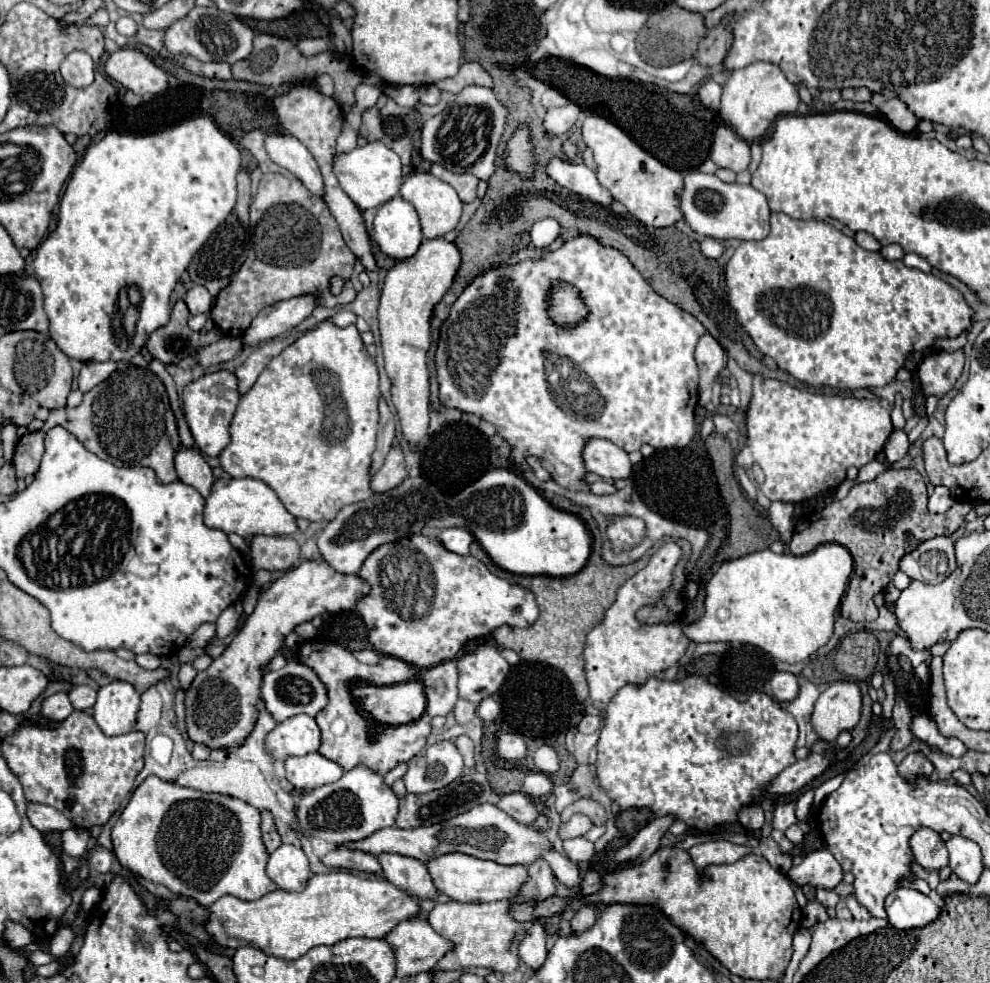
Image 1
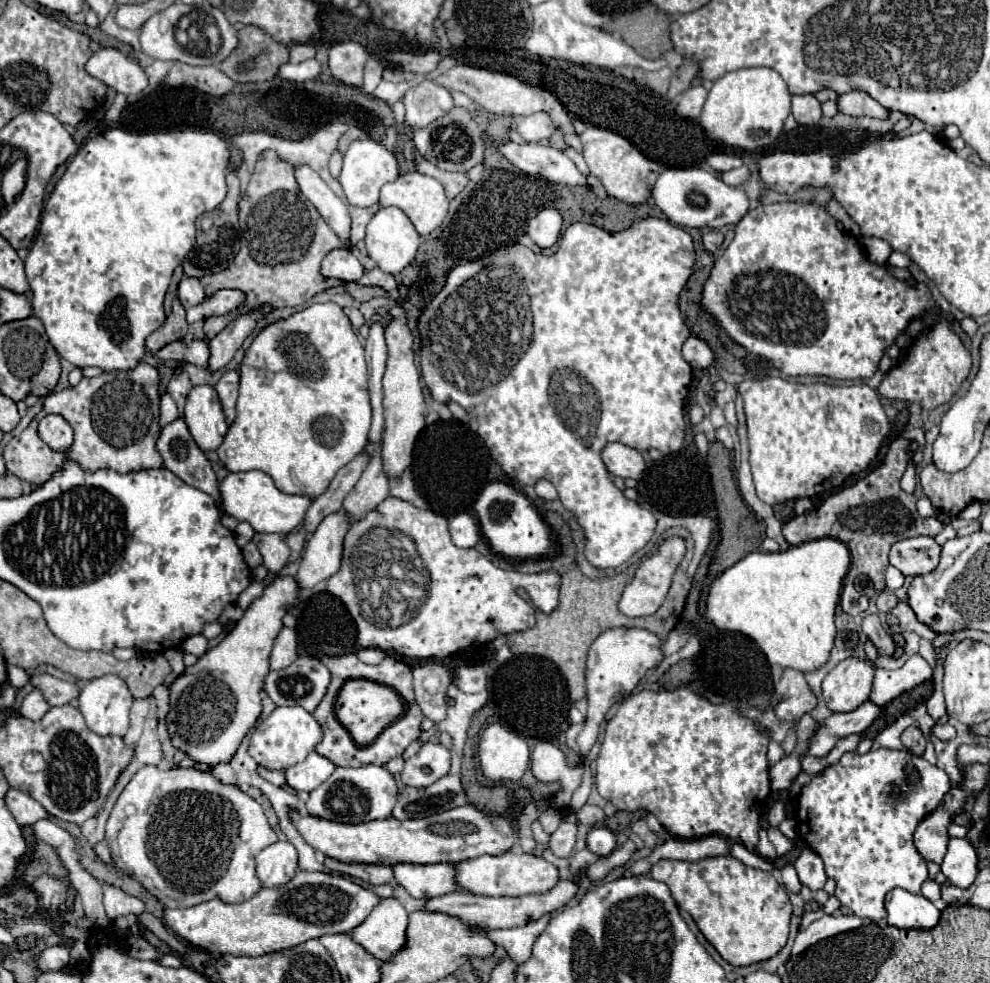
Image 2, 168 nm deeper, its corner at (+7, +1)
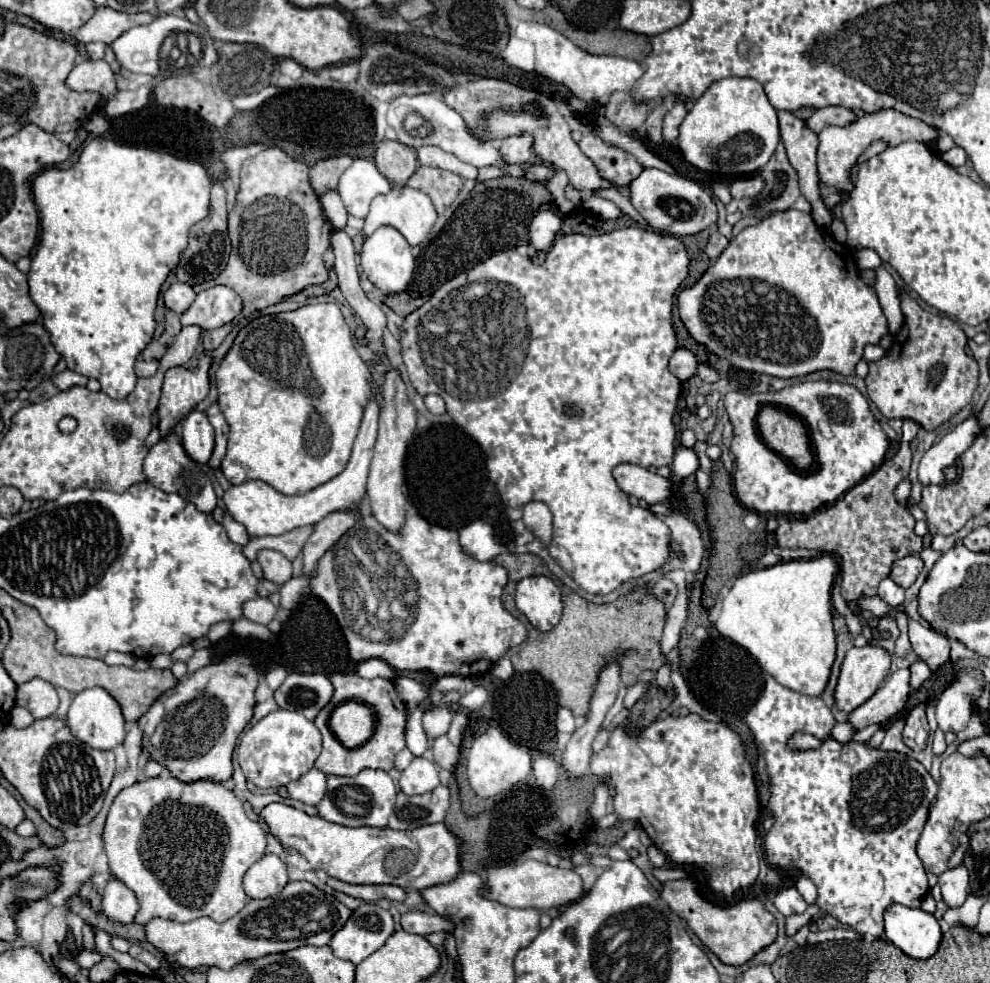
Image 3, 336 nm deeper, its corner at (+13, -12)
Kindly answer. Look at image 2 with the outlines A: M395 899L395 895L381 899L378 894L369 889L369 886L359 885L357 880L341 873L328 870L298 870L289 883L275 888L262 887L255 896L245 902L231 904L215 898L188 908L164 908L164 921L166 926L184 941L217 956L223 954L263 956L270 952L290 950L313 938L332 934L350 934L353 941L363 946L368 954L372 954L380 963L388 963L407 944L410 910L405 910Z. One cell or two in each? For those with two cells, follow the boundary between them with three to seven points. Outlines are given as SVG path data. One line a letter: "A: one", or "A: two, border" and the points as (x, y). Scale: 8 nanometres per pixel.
A: two, border (381, 899), (351, 931), (351, 934)

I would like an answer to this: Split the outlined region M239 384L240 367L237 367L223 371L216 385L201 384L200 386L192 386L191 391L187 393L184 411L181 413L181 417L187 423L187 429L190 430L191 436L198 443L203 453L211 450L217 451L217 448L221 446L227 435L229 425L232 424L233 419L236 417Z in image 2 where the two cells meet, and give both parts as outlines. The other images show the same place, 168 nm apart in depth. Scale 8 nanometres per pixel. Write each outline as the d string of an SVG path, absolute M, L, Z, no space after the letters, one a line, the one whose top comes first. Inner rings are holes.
M240 367L222 372L221 378L217 381L215 389L223 405L223 411L227 422L232 424L236 417L236 402L239 396Z
M210 384L191 387L181 417L203 453L217 451L230 425L217 395L217 389L215 385Z

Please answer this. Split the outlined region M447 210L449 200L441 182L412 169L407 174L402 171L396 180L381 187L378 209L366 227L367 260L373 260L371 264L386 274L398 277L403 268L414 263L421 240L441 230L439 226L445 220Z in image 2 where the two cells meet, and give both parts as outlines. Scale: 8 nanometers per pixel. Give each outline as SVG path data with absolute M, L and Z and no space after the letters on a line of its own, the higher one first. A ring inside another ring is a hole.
M409 169L407 174L405 174L405 171L402 171L396 180L387 182L381 187L378 207L386 206L395 206L403 210L413 226L415 226L415 230L420 234L421 239L423 239L429 238L429 236L433 236L435 232L441 230L439 226L441 226L441 222L447 216L449 200L447 200L441 182L431 178L431 176Z
M395 206L378 207L366 227L364 243L368 252L367 260L373 260L371 264L386 274L398 277L403 268L414 263L421 240L420 234L403 210Z

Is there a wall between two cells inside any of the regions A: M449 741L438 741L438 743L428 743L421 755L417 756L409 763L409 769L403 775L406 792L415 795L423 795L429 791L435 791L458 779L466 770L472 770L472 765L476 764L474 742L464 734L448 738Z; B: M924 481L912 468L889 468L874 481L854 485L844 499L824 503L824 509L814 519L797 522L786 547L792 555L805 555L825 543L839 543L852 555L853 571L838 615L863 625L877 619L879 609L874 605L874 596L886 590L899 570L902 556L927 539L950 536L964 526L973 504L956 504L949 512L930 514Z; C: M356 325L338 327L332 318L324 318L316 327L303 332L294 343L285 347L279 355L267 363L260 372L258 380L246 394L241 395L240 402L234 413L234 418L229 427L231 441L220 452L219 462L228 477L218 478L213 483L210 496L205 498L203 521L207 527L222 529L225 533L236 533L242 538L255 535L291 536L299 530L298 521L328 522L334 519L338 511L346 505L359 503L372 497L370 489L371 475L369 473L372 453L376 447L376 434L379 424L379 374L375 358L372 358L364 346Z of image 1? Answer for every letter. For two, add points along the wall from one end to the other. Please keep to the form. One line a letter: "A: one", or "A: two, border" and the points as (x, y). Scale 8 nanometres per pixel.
A: two, border (453, 739), (452, 741), (460, 753), (466, 769)
B: one
C: two, border (228, 477), (230, 475), (232, 477), (249, 476), (263, 480), (298, 520)

